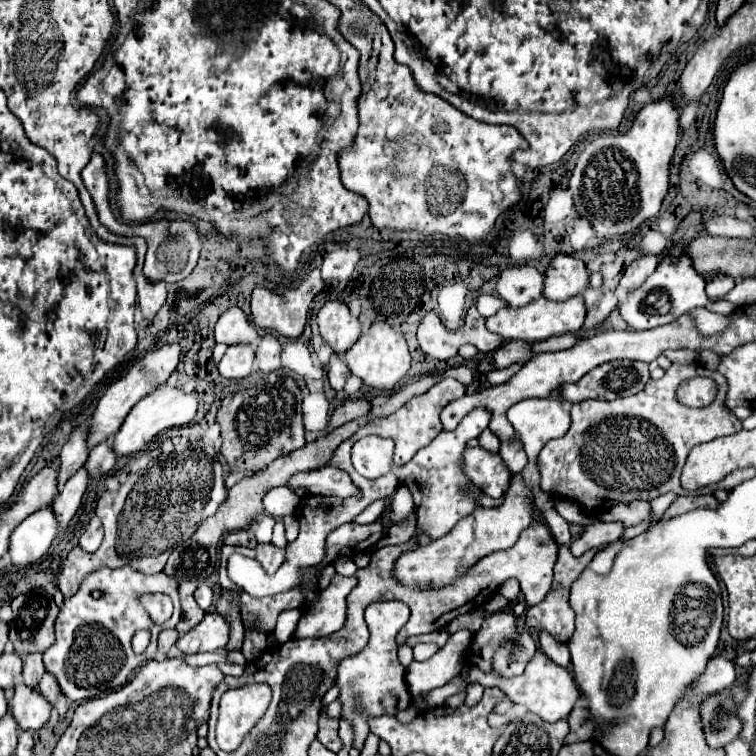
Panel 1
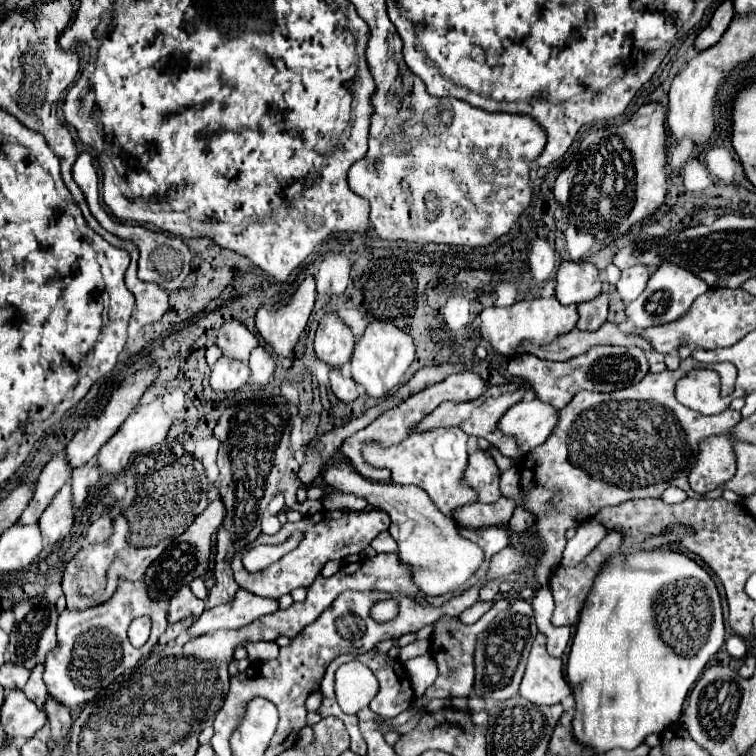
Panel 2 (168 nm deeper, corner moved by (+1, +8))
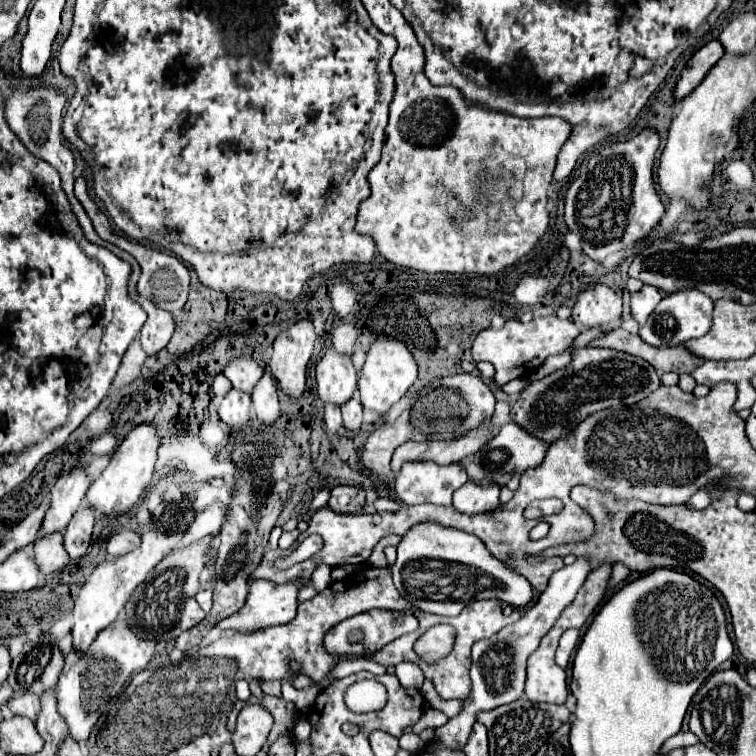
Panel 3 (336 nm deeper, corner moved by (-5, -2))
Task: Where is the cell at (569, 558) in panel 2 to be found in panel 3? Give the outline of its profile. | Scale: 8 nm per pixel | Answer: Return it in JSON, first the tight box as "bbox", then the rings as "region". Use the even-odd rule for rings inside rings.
{"bbox":[432,559,592,749],"region":[[[576,559],[572,565],[566,565],[566,567],[558,569],[550,577],[548,589],[540,595],[536,605],[530,607],[518,619],[518,623],[506,625],[502,631],[498,631],[498,635],[474,643],[474,647],[472,647],[472,669],[470,669],[472,693],[464,701],[462,713],[458,717],[450,719],[446,725],[436,729],[436,737],[432,739],[432,747],[446,745],[450,749],[462,749],[468,741],[468,735],[472,731],[472,725],[474,725],[474,719],[476,719],[478,711],[490,711],[498,705],[506,705],[506,703],[512,703],[514,699],[522,697],[524,683],[526,683],[526,661],[528,661],[528,657],[538,649],[540,639],[550,631],[550,627],[558,619],[558,615],[562,613],[562,609],[572,603],[576,591],[582,587],[582,583],[586,581],[590,571],[592,571],[590,559]]]}

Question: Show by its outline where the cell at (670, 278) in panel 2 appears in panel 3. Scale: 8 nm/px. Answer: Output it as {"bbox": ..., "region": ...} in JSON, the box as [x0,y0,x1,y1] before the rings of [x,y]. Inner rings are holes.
{"bbox":[640,289,714,347],"region":[[[690,289],[690,291],[670,293],[662,299],[662,303],[658,303],[658,307],[654,309],[654,315],[650,315],[650,319],[640,327],[640,337],[654,347],[660,347],[660,345],[674,347],[688,339],[702,337],[710,329],[712,309],[714,309],[712,299],[708,295],[702,295],[702,291]]]}

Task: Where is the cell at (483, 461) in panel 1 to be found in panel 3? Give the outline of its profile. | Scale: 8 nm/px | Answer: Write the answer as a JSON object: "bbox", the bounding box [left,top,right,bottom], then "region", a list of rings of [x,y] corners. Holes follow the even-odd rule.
{"bbox":[454,483,500,515],"region":[[[466,483],[454,493],[454,507],[460,513],[476,515],[476,513],[488,513],[494,511],[498,501],[500,487],[478,487],[478,483]]]}

